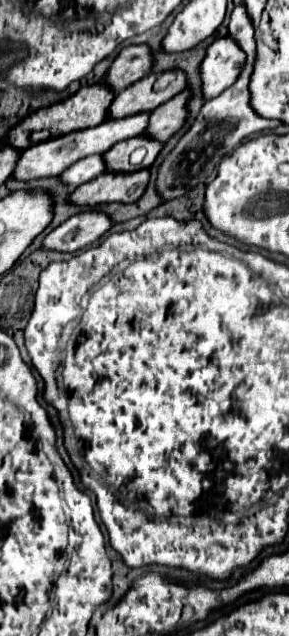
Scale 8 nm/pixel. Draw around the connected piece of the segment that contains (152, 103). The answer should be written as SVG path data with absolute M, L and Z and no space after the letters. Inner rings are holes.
M182 69L174 71L174 79L164 89L158 89L156 81L158 81L158 73L150 73L148 77L136 81L134 85L126 87L124 91L116 93L112 107L108 109L110 119L128 117L128 115L140 113L140 111L152 111L188 87L186 73Z

